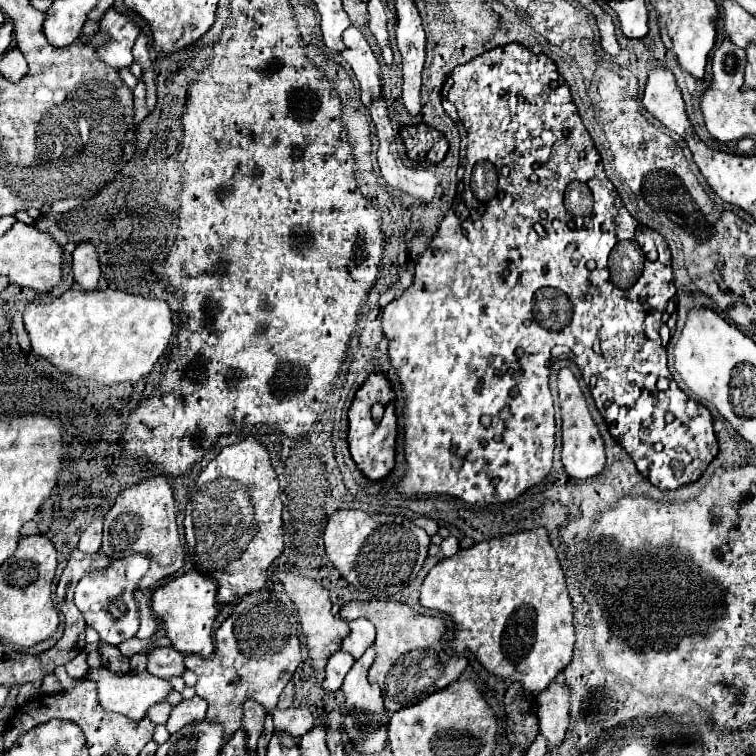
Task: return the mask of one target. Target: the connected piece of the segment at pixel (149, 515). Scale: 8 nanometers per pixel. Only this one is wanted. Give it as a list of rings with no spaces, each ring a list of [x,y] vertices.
[[[151,475],[135,485],[125,487],[117,495],[115,505],[105,515],[101,551],[109,559],[121,559],[131,553],[145,553],[151,559],[151,567],[139,581],[139,589],[155,587],[157,581],[177,573],[183,567],[185,549],[181,543],[179,527],[175,523],[173,489],[167,483],[165,475]]]

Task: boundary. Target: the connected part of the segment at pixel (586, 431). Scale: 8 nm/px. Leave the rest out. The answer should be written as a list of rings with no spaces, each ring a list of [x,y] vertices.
[[[569,369],[559,371],[559,401],[561,401],[561,433],[563,433],[561,461],[565,471],[575,479],[589,479],[599,475],[599,471],[603,471],[605,467],[605,443],[597,425],[591,419],[579,383]]]

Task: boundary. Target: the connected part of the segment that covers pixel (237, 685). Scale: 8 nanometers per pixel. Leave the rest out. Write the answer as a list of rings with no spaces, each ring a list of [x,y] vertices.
[[[261,589],[255,593],[249,593],[239,599],[235,605],[233,613],[221,623],[221,627],[215,631],[215,651],[211,657],[201,659],[197,655],[187,655],[185,657],[185,667],[191,669],[197,675],[197,685],[195,691],[199,697],[203,697],[209,703],[207,719],[215,723],[225,725],[225,741],[239,729],[241,719],[243,719],[243,703],[249,697],[255,697],[267,711],[273,715],[279,731],[291,733],[293,737],[305,735],[315,721],[315,715],[307,707],[289,707],[279,709],[277,699],[279,693],[283,691],[283,685],[293,677],[297,665],[301,663],[301,643],[299,643],[299,615],[295,615],[295,603],[291,603],[291,597],[285,595],[283,589]]]

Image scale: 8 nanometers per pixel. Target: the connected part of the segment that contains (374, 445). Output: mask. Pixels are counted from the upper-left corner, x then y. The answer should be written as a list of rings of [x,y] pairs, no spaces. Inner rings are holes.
[[[371,373],[361,389],[357,391],[353,405],[349,409],[349,451],[357,467],[363,471],[363,475],[371,481],[385,479],[389,471],[395,465],[395,441],[397,441],[397,413],[395,413],[395,391],[391,381],[383,373]],[[375,401],[381,401],[385,405],[383,419],[375,425],[371,417],[371,405]]]

